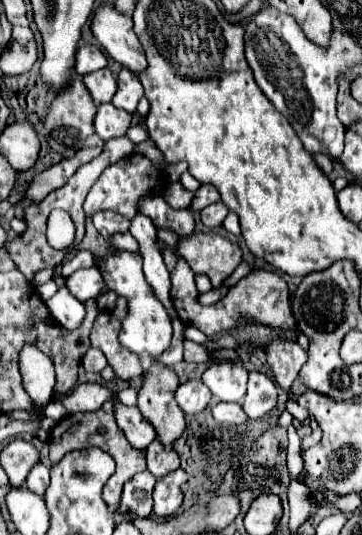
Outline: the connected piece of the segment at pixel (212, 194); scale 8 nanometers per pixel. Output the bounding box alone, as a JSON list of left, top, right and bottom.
[192,184,220,212]

